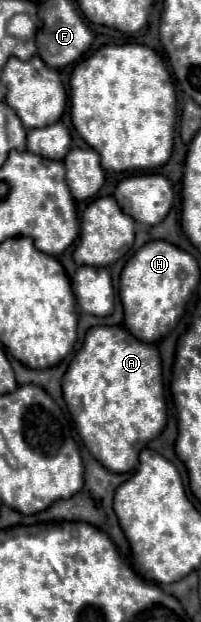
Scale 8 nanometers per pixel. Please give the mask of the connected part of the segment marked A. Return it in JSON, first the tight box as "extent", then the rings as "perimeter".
{"extent":[63,326,167,472],"perimeter":[[[95,326],[87,332],[81,350],[73,356],[63,376],[63,398],[69,414],[75,420],[79,436],[89,452],[111,472],[129,472],[135,468],[141,448],[161,434],[165,428],[167,412],[163,398],[161,360],[157,346],[143,344],[121,326]]]}

